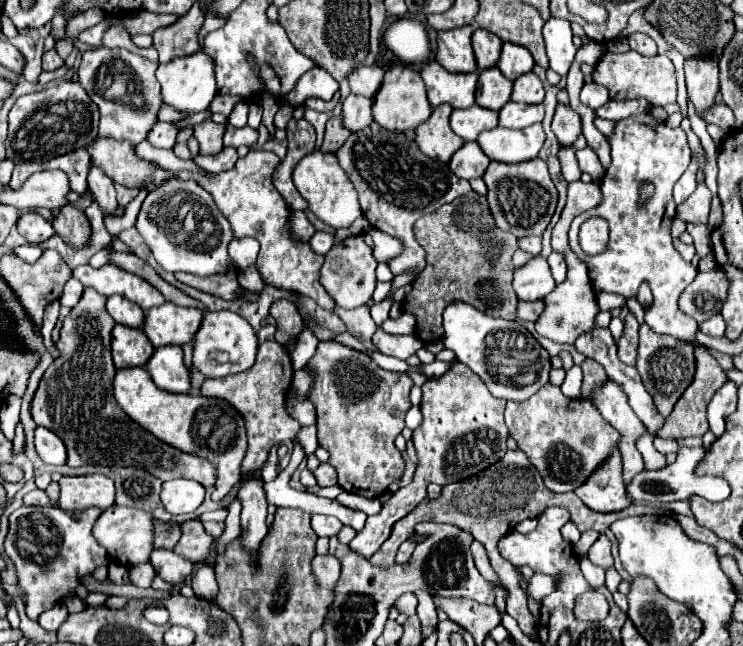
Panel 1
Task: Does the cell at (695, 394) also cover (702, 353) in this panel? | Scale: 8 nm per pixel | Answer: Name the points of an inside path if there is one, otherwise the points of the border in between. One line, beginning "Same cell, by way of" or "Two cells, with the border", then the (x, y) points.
Same cell, by way of (702, 390)

